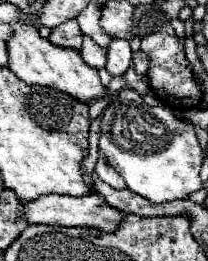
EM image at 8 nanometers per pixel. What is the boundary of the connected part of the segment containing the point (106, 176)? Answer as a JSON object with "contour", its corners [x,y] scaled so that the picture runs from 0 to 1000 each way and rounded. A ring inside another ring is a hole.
{"contour":[[[481,579],[471,625],[462,625],[462,670],[471,670],[500,701],[519,701],[519,709],[538,709],[538,716],[567,716],[567,724],[596,724],[596,716],[606,716],[596,693],[567,678],[567,663],[510,625],[510,602],[490,594],[490,579]]]}

